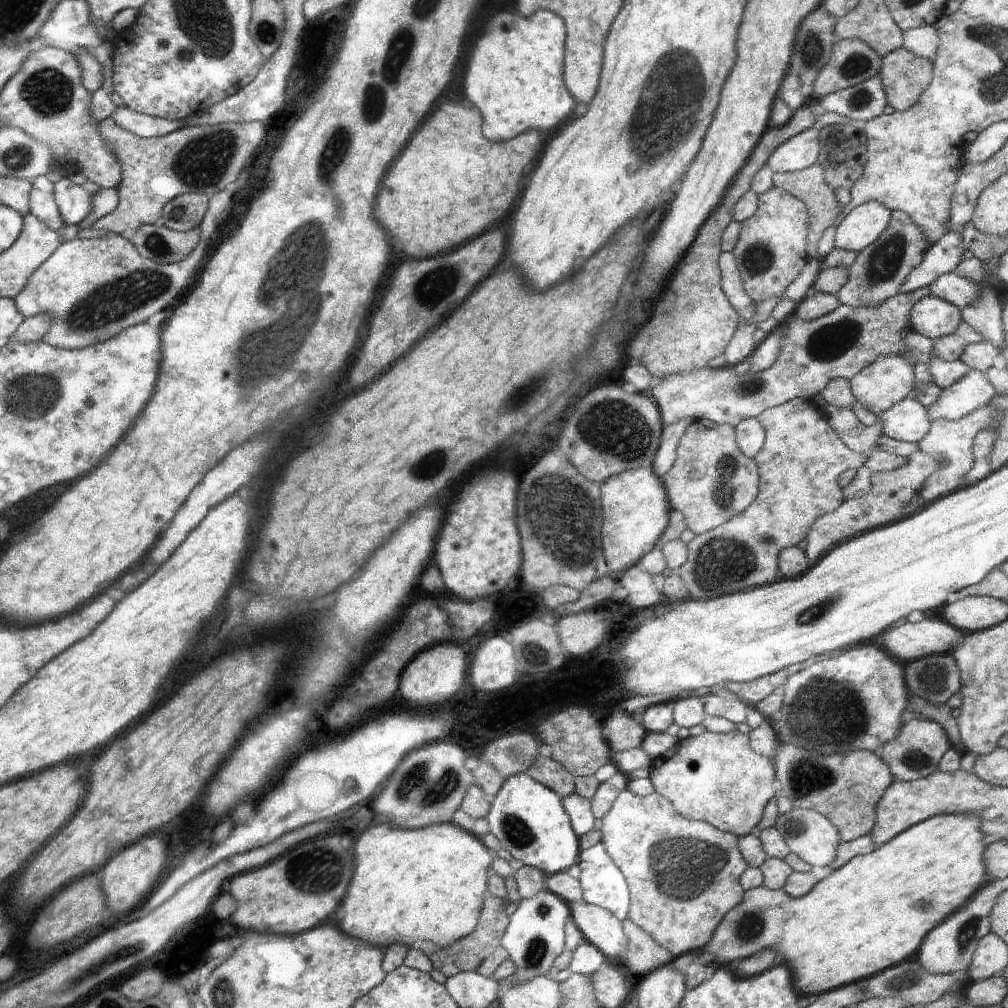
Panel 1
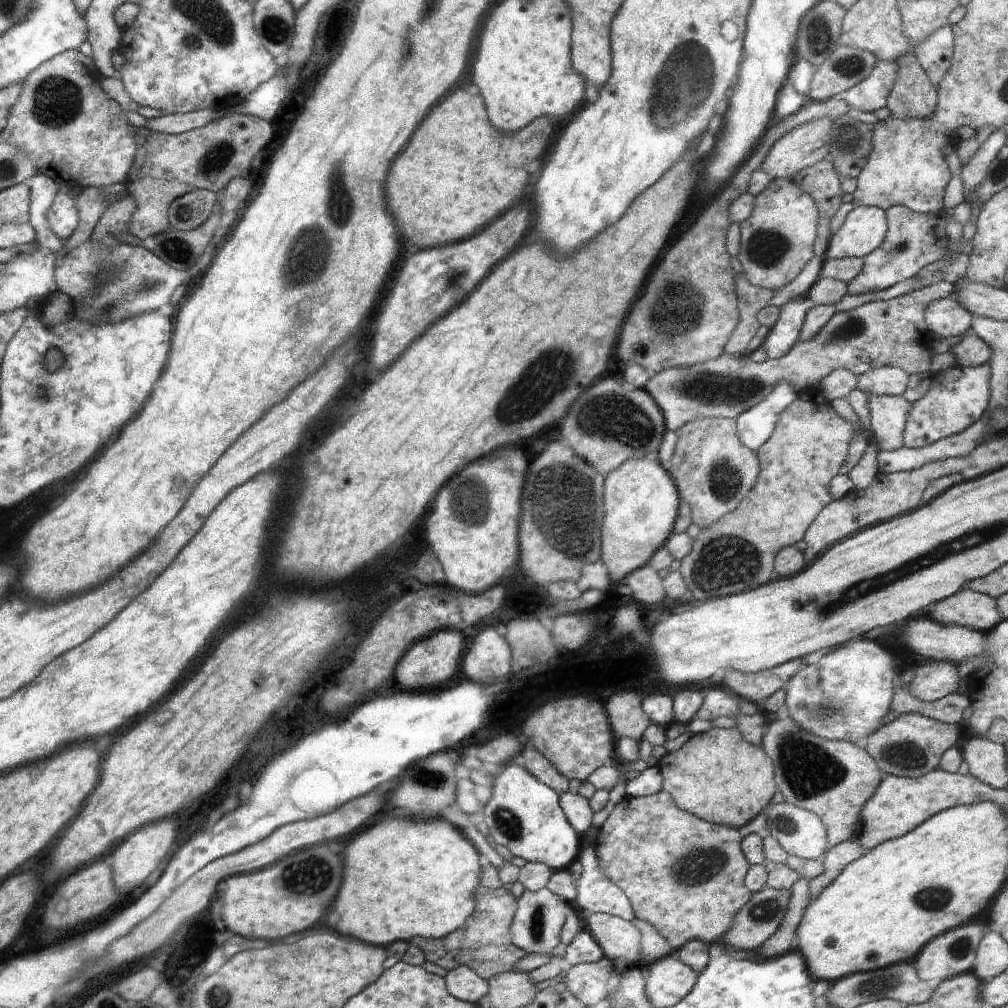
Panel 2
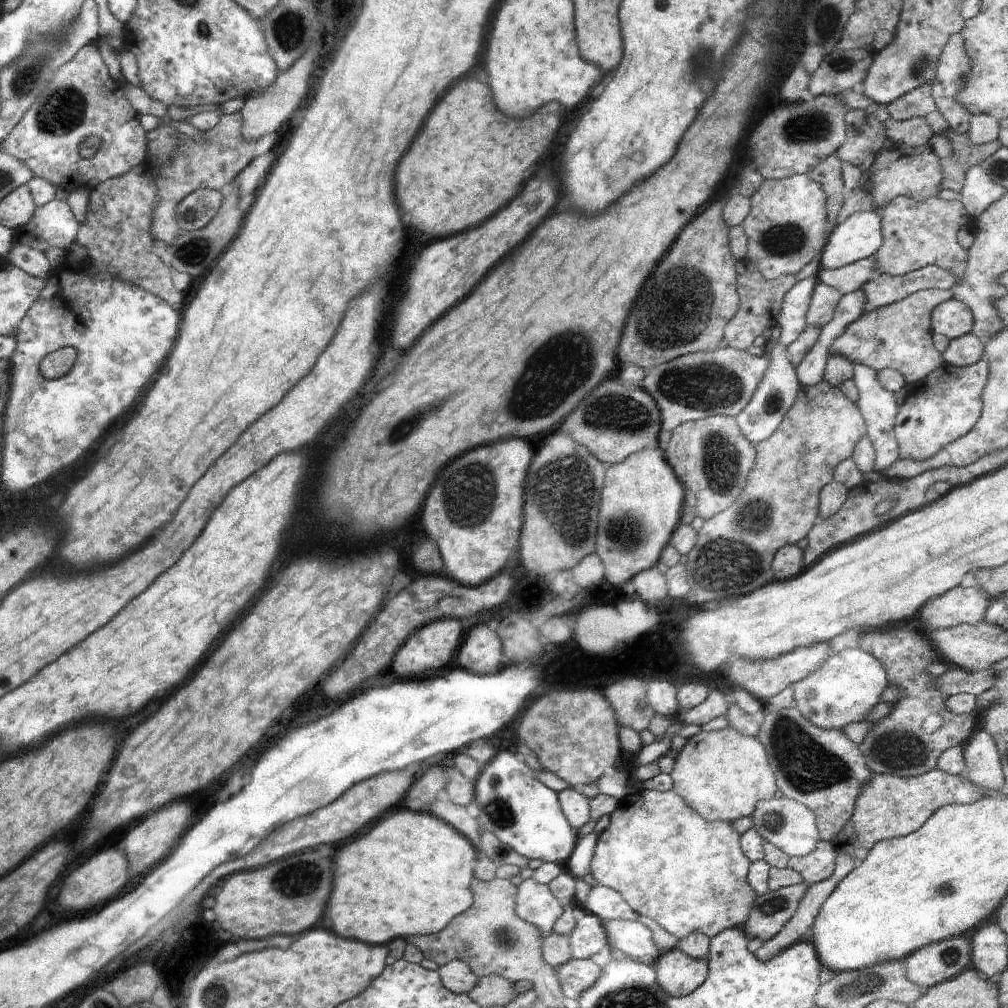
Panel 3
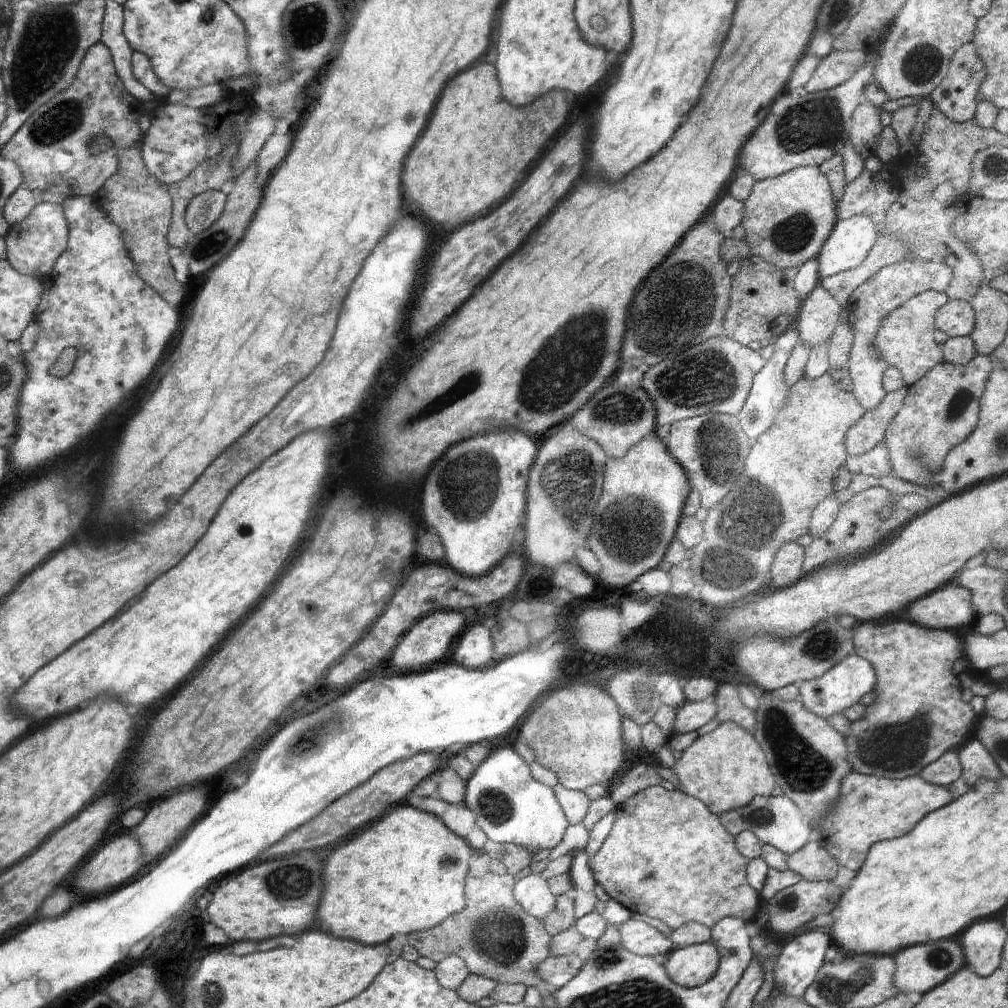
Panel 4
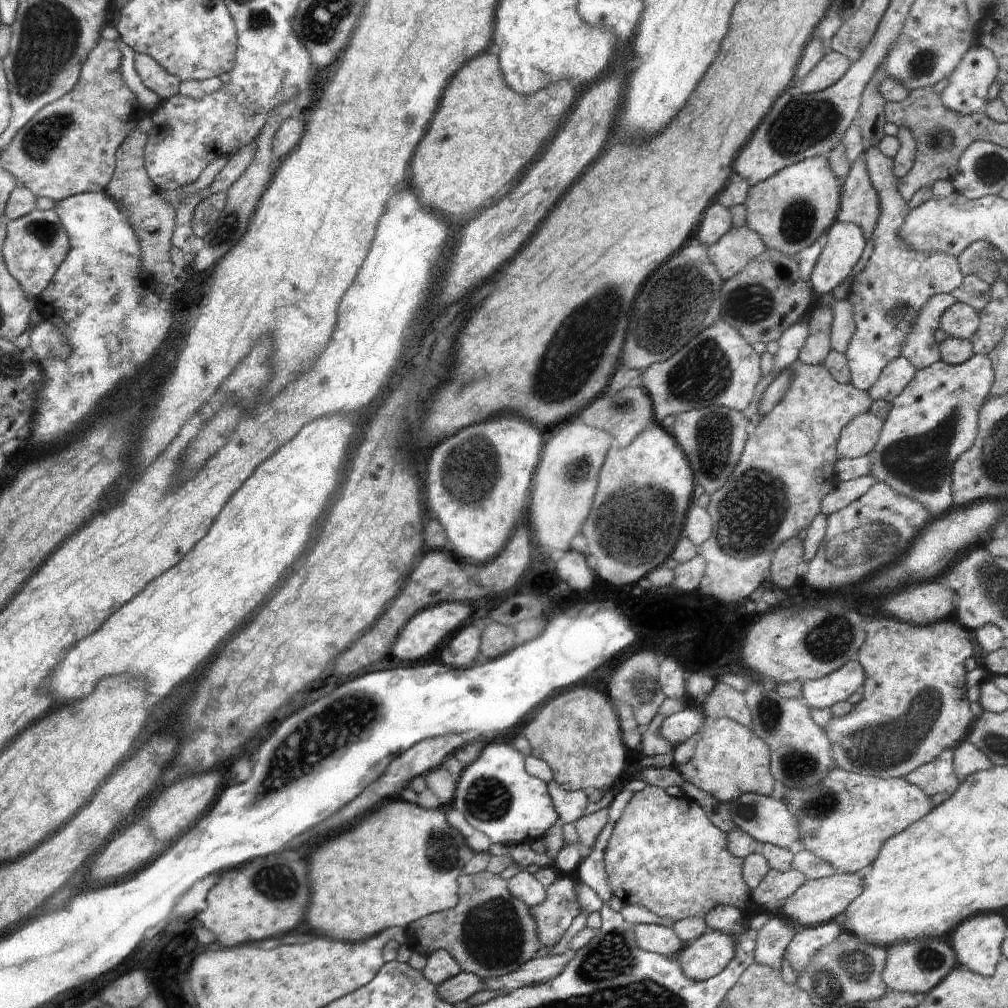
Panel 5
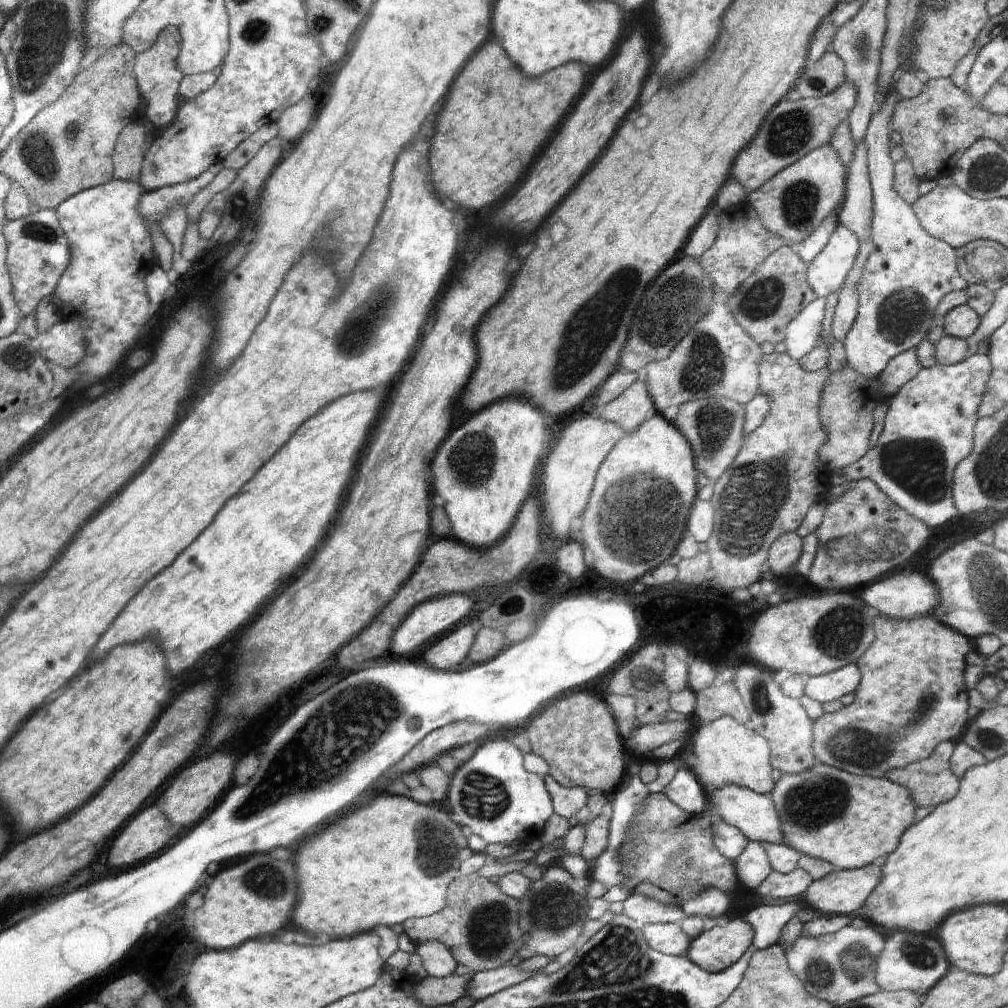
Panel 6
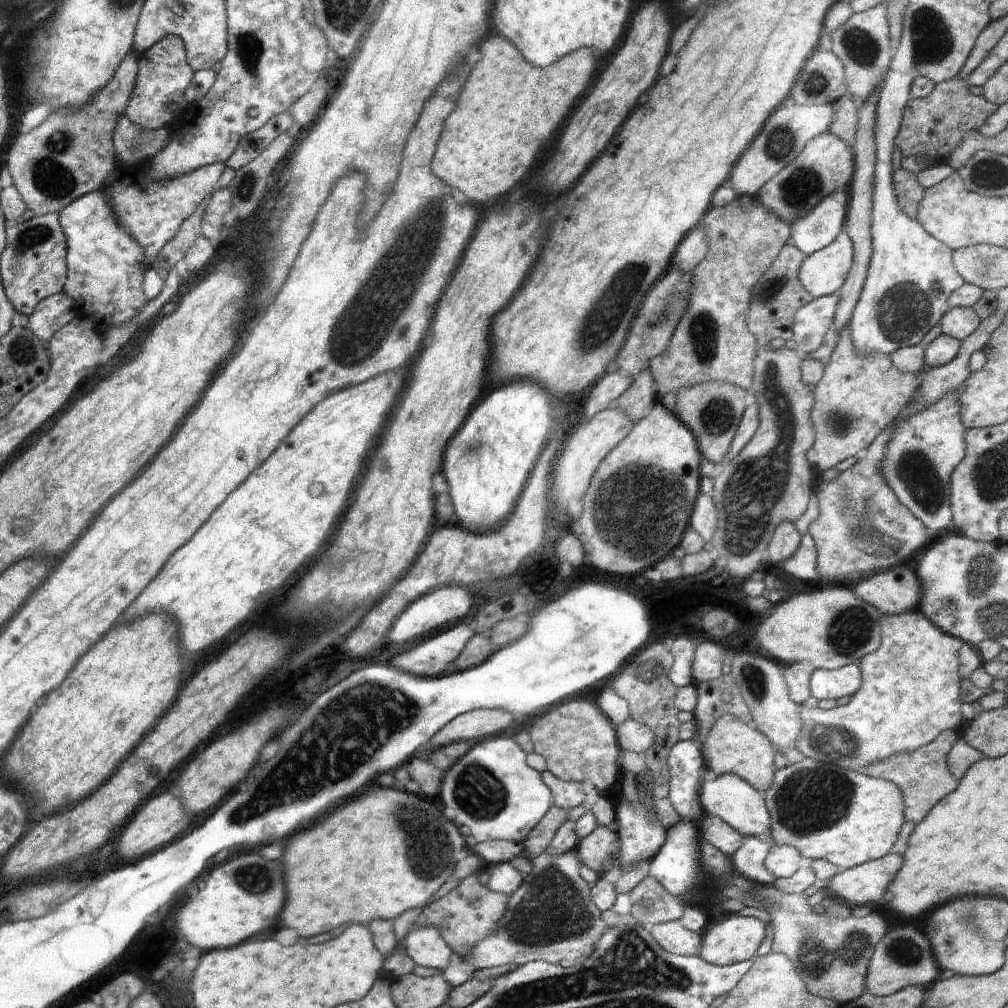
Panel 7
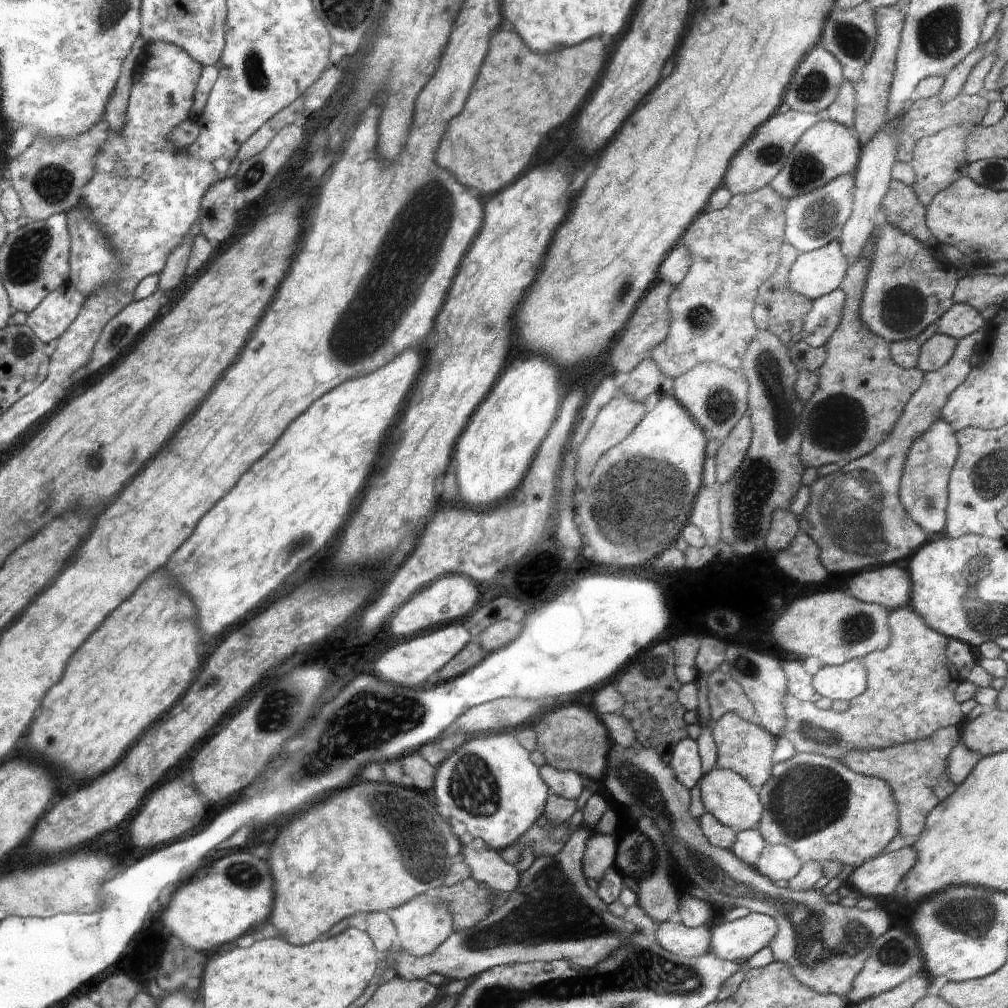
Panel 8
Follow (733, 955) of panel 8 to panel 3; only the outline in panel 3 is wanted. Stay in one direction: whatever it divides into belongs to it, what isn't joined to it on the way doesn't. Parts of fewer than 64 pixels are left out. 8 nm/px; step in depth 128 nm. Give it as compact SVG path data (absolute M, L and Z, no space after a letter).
M670 949L661 953L661 956L653 961L657 971L657 983L670 996L684 996L696 990L708 977L710 969L710 958L692 958L690 955L684 954L680 949Z

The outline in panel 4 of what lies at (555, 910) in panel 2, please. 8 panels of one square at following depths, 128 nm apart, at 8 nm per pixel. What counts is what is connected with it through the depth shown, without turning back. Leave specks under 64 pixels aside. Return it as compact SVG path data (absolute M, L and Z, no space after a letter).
M540 873L520 878L513 894L526 914L540 922L556 909L557 896L549 889L549 883Z

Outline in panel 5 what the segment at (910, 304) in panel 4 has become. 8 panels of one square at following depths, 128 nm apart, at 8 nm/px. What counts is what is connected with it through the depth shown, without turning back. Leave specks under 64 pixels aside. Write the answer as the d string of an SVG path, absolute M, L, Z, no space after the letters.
M938 293L921 310L901 350L901 356L909 358L917 370L926 369L940 360L941 346L934 340L934 332L940 316L957 301L952 293Z

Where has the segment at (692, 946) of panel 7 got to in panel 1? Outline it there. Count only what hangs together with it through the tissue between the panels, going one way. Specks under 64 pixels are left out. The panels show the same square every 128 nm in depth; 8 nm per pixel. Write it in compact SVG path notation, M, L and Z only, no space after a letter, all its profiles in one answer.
M586 902L570 906L572 919L584 934L584 938L608 958L624 956L628 937L623 929L622 920L602 907Z

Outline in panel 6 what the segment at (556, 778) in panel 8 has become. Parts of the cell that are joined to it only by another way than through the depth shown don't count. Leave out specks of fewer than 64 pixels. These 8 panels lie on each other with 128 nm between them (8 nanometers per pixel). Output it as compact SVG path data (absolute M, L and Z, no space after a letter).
M552 775L545 776L546 786L552 795L553 812L569 819L587 805L589 795L584 787L565 787L558 784Z

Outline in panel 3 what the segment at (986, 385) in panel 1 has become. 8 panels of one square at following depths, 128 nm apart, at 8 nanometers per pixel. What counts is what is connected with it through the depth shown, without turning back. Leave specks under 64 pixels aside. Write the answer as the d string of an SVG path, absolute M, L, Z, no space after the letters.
M984 357L965 367L946 363L938 376L915 383L900 406L893 428L900 446L900 458L925 461L976 428L984 408L982 394L988 378L989 363Z

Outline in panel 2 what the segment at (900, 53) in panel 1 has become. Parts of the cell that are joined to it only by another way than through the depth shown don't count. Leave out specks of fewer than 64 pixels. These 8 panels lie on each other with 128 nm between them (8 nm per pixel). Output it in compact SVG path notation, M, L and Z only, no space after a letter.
M910 54L898 58L897 81L889 92L888 110L899 119L927 119L937 107L937 88Z

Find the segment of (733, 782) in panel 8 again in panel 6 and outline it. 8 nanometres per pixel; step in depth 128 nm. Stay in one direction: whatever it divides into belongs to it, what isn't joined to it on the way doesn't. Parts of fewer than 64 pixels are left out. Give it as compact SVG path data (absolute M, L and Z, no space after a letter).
M726 785L722 789L707 792L707 797L710 798L721 820L738 827L749 841L784 843L782 822L773 802L772 794L758 794L743 786Z

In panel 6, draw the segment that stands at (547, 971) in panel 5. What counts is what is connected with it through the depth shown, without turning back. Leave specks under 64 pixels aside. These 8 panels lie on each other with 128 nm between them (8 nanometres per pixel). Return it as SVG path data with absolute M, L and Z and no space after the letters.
M516 962L502 965L491 971L478 971L471 975L466 985L465 995L472 1000L482 1000L492 996L505 988L522 982L534 971L523 971L516 966Z

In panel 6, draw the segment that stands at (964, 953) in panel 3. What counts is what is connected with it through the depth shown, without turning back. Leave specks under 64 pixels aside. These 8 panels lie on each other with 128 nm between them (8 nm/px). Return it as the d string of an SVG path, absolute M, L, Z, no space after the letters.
M898 932L890 936L886 946L878 958L876 981L883 991L911 990L919 995L926 994L951 968L942 942L937 936L924 938L913 932Z

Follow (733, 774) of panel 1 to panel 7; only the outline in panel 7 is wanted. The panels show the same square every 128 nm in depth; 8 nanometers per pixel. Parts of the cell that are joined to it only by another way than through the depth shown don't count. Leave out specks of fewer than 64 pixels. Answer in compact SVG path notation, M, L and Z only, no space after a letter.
M725 714L711 726L706 738L707 765L717 776L726 773L737 774L740 778L746 779L746 782L757 791L764 792L772 786L774 776L775 756L770 741L752 724L745 723L733 714Z

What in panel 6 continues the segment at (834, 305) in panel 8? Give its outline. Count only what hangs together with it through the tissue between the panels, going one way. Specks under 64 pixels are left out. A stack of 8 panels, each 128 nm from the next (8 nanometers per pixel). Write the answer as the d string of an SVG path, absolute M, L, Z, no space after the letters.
M816 297L788 323L784 343L791 357L802 358L817 345L824 326L825 304L824 297Z

